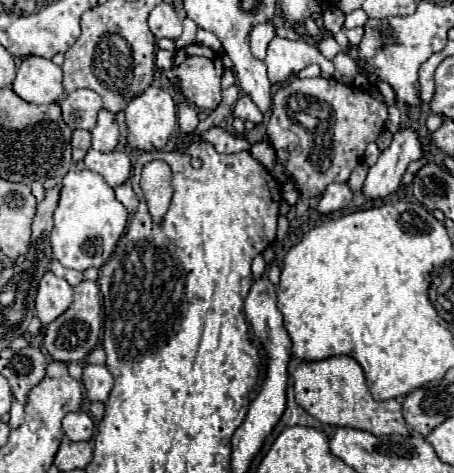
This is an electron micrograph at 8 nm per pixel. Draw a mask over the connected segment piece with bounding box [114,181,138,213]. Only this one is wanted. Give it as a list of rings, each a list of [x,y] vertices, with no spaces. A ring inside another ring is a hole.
[[[126,181],[126,183],[122,183],[122,185],[118,185],[116,189],[116,197],[118,197],[118,201],[130,211],[130,213],[134,213],[134,209],[138,207],[138,197],[134,195],[134,191],[132,191],[132,187],[130,187],[130,183]]]

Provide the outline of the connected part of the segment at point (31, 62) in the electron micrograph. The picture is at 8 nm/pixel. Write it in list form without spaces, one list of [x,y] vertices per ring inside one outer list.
[[[24,57],[12,87],[14,93],[28,103],[58,103],[64,97],[62,67],[44,57]]]

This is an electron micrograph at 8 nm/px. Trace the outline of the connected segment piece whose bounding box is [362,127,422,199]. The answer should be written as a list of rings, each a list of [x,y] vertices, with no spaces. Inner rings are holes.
[[[404,127],[404,129],[396,131],[390,147],[384,149],[384,151],[380,153],[376,165],[370,167],[368,177],[366,177],[366,181],[364,181],[364,187],[362,187],[364,195],[370,197],[370,199],[382,199],[382,197],[394,193],[394,191],[400,187],[400,183],[402,183],[402,175],[406,173],[408,163],[418,161],[420,157],[422,157],[422,143],[420,143],[418,133],[416,133],[412,127]]]

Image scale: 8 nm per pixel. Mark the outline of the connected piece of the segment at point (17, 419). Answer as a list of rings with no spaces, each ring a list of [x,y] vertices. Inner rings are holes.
[[[12,397],[12,409],[10,409],[10,427],[18,427],[22,423],[22,417],[24,417],[24,405],[18,403],[14,397]]]

